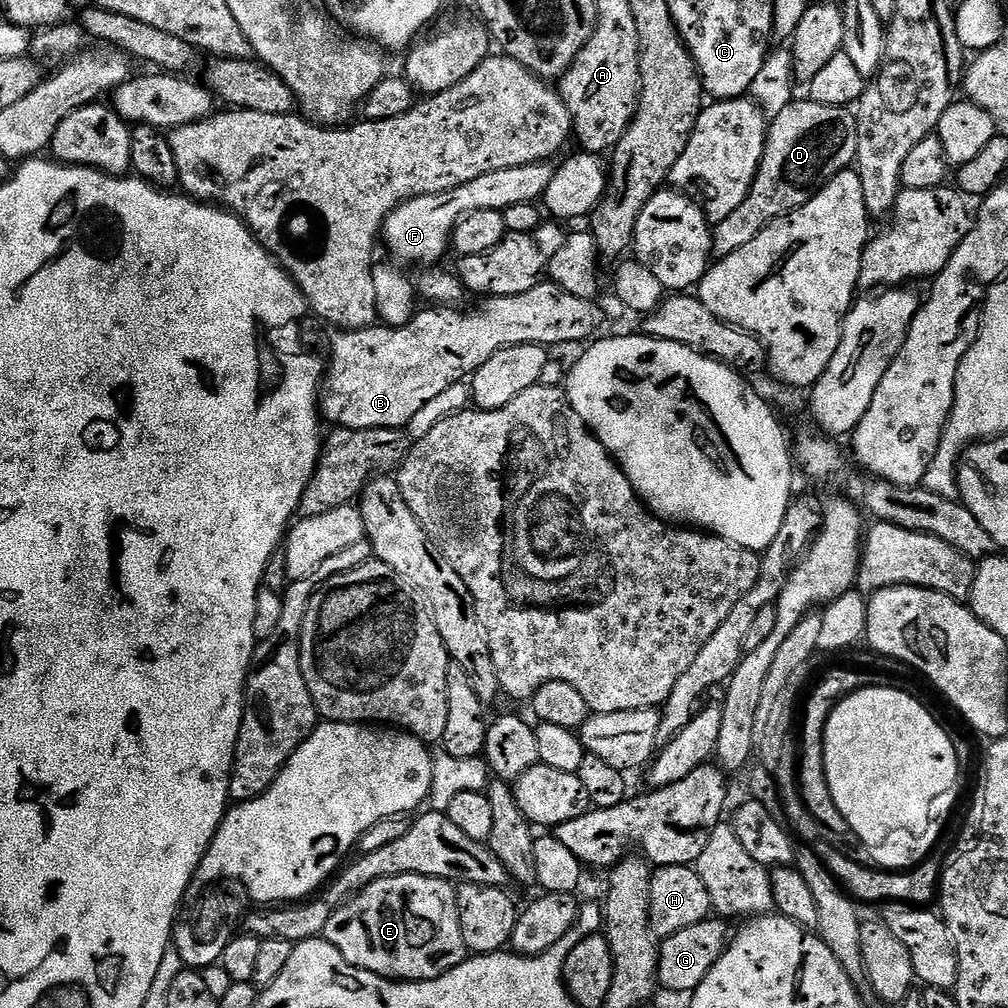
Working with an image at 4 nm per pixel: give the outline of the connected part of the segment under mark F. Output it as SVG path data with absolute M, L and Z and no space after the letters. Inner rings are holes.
M548 162L510 166L510 170L494 170L494 174L482 174L482 178L474 178L474 182L466 182L449 192L419 196L404 204L397 204L393 207L392 213L384 219L383 243L384 240L388 243L393 256L391 259L401 260L396 261L401 265L439 265L436 263L443 258L444 251L446 253L449 251L456 223L464 219L468 213L487 208L503 210L515 204L535 205L550 186L550 178L554 178L555 173L556 168Z

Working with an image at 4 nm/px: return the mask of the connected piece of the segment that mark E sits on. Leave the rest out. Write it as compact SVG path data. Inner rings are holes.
M395 876L382 878L354 899L343 904L326 922L323 939L328 940L350 962L350 966L382 976L385 980L415 982L433 980L458 966L466 958L456 888L449 881L433 876Z

